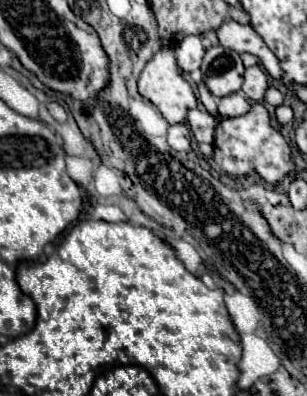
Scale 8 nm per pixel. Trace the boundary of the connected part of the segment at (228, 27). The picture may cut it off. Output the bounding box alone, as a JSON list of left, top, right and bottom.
[219,21,283,79]

